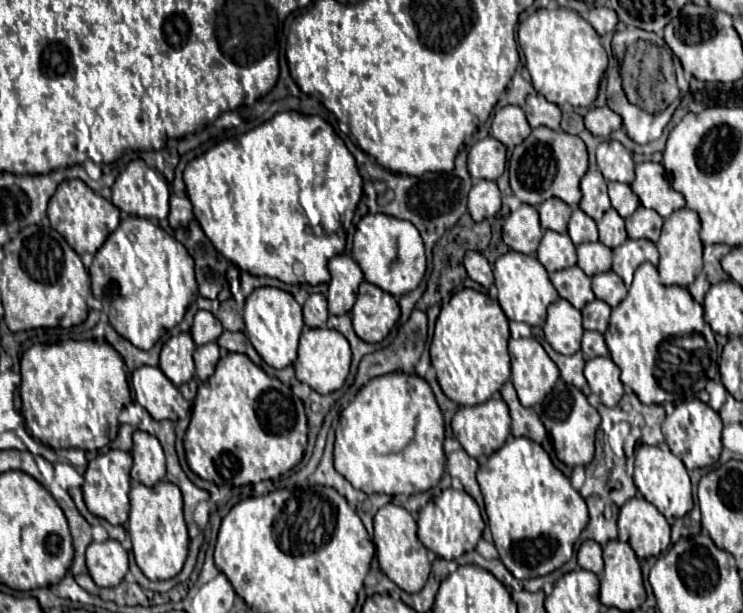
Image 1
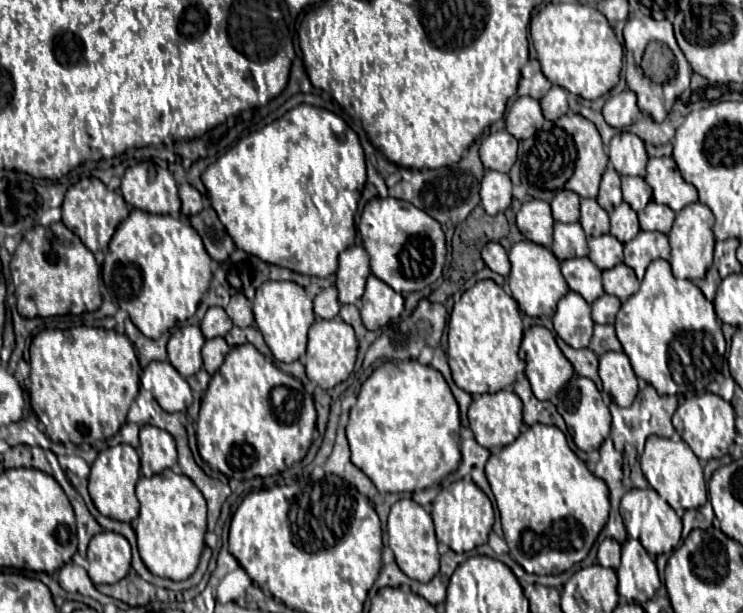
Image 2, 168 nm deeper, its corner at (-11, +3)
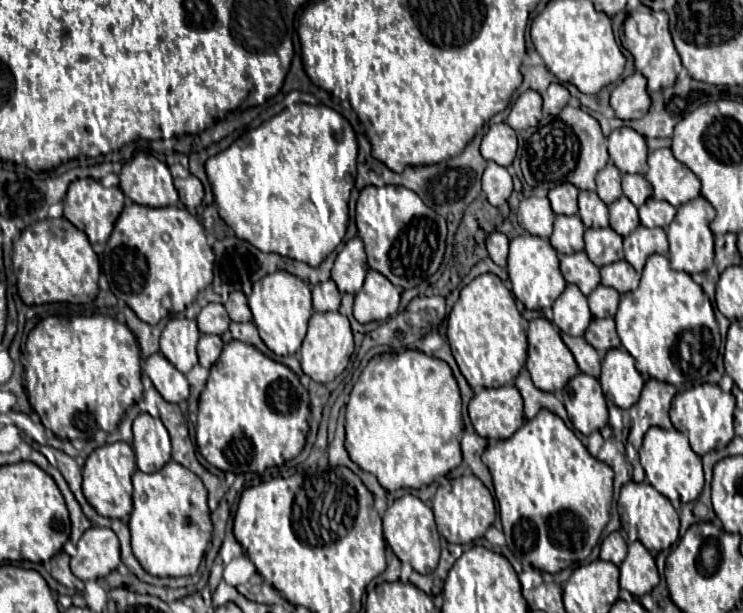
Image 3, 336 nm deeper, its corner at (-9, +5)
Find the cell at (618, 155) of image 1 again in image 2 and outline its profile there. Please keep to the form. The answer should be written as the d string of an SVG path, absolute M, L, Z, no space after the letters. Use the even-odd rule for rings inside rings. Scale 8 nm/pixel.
M630 132L616 134L610 142L610 162L620 176L644 176L648 162L644 142Z

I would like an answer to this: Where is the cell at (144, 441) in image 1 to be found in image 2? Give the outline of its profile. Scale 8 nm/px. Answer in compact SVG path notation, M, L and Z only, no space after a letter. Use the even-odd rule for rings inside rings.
M156 426L140 428L140 464L144 476L156 476L176 464L174 438Z

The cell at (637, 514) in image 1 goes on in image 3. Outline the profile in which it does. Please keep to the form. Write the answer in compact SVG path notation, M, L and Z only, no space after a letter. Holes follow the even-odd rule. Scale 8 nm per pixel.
M628 482L622 486L620 498L618 498L618 514L620 514L621 527L628 539L646 544L648 550L654 550L654 552L668 550L672 548L674 542L678 542L680 528L678 512L670 504L670 500L658 494L648 482L640 482L640 484Z

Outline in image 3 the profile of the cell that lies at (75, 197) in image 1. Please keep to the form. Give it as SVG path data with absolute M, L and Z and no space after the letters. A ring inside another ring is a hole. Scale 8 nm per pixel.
M84 178L84 180L76 180L70 184L68 194L64 198L64 216L76 228L82 228L82 232L86 232L92 242L104 242L110 236L114 222L118 220L122 212L122 206L124 206L124 194L118 186L104 188L100 182L92 178Z

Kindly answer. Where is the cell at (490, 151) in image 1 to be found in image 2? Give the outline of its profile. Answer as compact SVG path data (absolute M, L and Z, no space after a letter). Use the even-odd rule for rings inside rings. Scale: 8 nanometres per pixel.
M500 130L484 138L480 146L480 160L486 170L510 172L510 168L516 162L516 152L518 152L518 140L506 130Z

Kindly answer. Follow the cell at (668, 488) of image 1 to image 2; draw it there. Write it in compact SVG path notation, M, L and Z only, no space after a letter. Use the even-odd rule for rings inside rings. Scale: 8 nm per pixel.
M650 436L646 440L640 462L649 485L676 510L676 514L682 516L684 510L700 508L706 504L708 498L706 498L706 482L702 476L702 466L698 464L698 458L692 454L686 442Z

